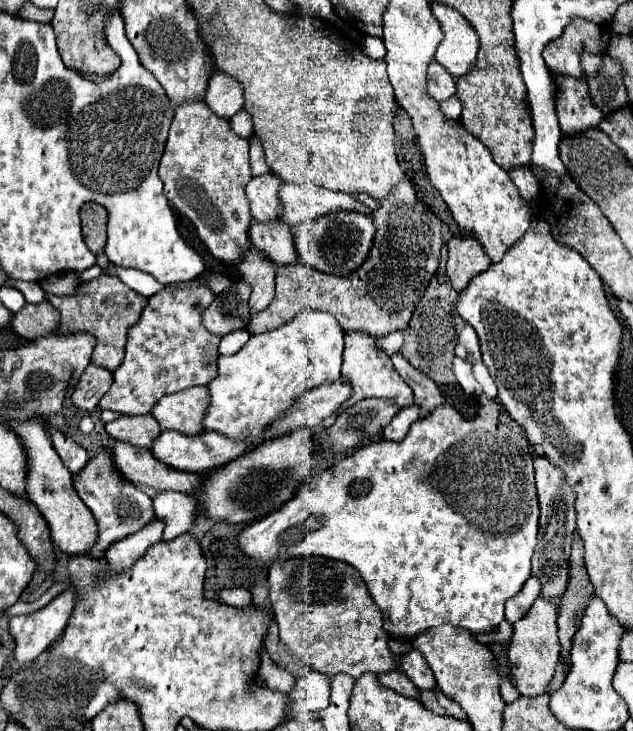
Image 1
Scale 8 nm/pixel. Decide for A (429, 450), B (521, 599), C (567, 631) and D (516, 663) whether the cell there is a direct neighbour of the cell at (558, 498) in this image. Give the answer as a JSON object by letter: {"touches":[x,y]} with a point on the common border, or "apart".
{"A":{"touches":[537,504]},"B":{"touches":[539,583]},"C":{"touches":[568,571]},"D":{"touches":[549,602]}}

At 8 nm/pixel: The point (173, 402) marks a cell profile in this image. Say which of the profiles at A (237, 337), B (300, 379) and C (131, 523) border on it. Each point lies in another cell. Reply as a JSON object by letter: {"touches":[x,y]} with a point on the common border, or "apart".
{"A":"apart","B":{"touches":[205,407]},"C":"apart"}

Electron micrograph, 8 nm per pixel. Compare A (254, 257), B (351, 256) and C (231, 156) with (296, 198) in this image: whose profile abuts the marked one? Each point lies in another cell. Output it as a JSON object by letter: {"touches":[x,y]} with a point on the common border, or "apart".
{"A":"apart","B":{"touches":[332,213]},"C":"apart"}

